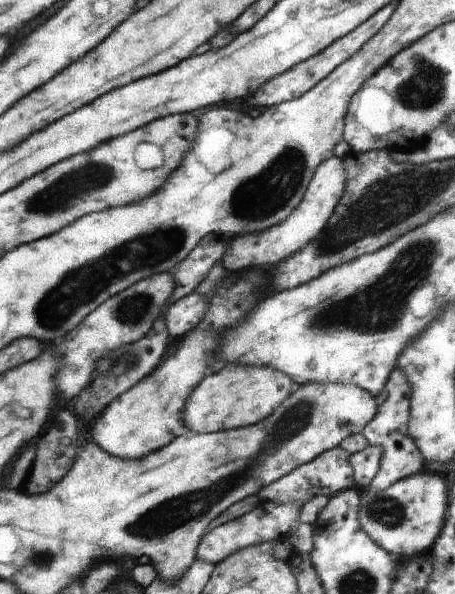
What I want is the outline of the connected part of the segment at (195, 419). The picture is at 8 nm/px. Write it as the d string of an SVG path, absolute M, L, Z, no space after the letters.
M222 364L189 397L184 422L190 431L197 433L247 427L270 416L299 386L292 377L270 367Z

